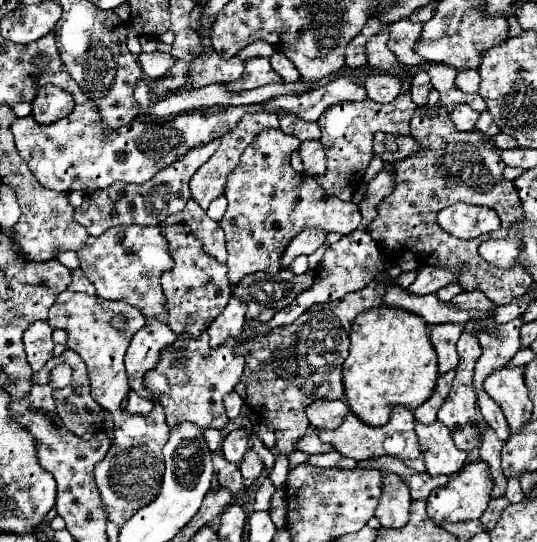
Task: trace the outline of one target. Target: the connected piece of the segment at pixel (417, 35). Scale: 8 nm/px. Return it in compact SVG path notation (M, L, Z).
M401 19L391 25L389 49L393 49L395 57L407 67L421 67L427 63L423 57L415 53L415 45L421 39L421 31L423 31L423 25L411 23L409 19Z

